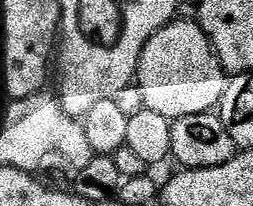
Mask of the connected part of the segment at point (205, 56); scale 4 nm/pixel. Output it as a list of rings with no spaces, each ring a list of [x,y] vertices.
[[[176,19],[157,31],[145,43],[139,60],[137,86],[144,95],[144,106],[172,119],[212,112],[225,95],[228,80],[229,74],[221,67],[211,41],[195,19]]]

